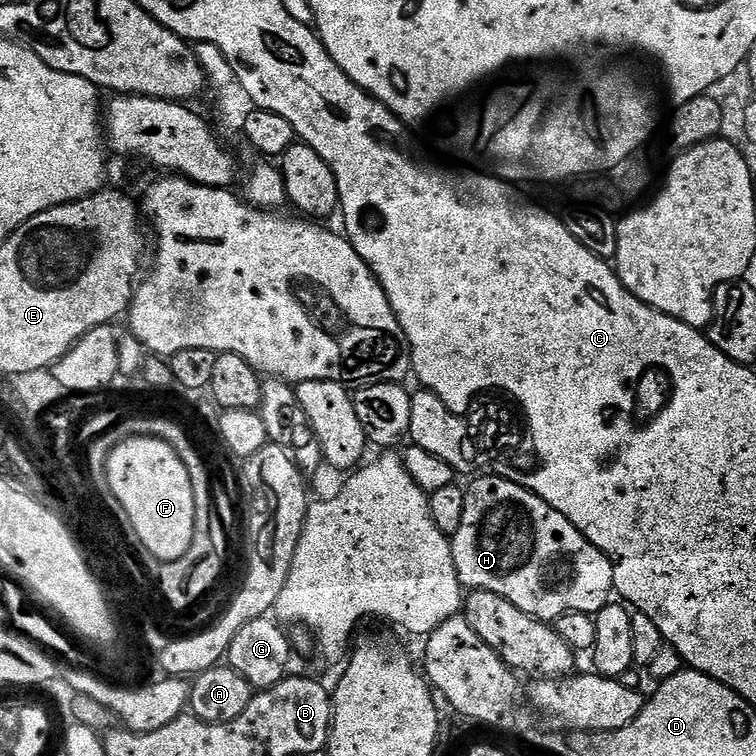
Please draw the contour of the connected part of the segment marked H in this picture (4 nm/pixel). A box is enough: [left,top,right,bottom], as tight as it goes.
[450,474,614,622]

